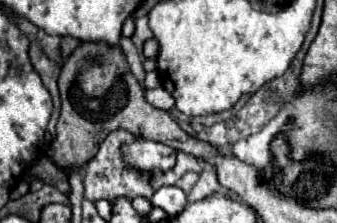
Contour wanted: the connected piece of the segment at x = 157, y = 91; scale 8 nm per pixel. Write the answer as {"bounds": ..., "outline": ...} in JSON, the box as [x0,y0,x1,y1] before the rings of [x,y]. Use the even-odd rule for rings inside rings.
{"bounds":[146,86,174,110],"outline":[[[162,86],[160,88],[154,88],[154,90],[146,90],[146,100],[156,106],[156,108],[162,108],[162,110],[170,110],[174,108],[174,98],[168,90],[164,90]]]}

